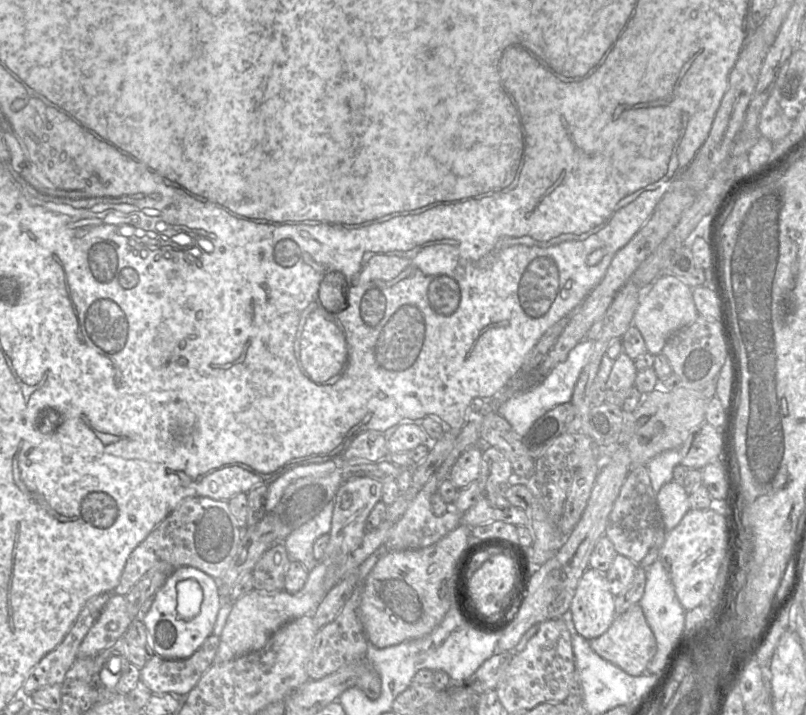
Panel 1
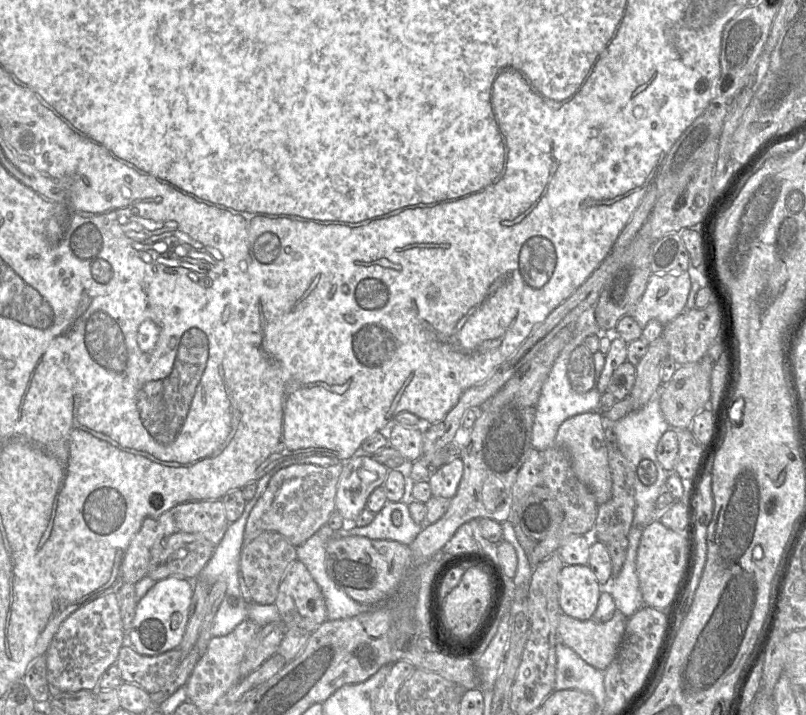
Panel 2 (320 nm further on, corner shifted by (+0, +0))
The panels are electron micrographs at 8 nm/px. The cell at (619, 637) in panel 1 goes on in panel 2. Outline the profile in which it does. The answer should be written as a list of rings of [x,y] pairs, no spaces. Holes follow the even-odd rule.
[[[616,609],[607,622],[578,620],[563,612],[558,621],[558,638],[586,663],[605,671],[615,658],[622,641],[627,617]]]

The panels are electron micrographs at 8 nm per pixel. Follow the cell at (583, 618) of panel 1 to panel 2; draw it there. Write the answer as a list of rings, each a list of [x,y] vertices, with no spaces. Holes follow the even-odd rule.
[[[564,565],[558,575],[559,605],[562,612],[578,620],[590,620],[603,592],[588,566]]]

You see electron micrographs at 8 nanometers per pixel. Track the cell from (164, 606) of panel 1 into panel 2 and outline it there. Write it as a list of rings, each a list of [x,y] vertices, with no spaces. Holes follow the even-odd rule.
[[[168,577],[157,581],[137,602],[132,628],[127,634],[127,644],[146,656],[157,656],[178,648],[188,623],[193,592],[194,579]]]

